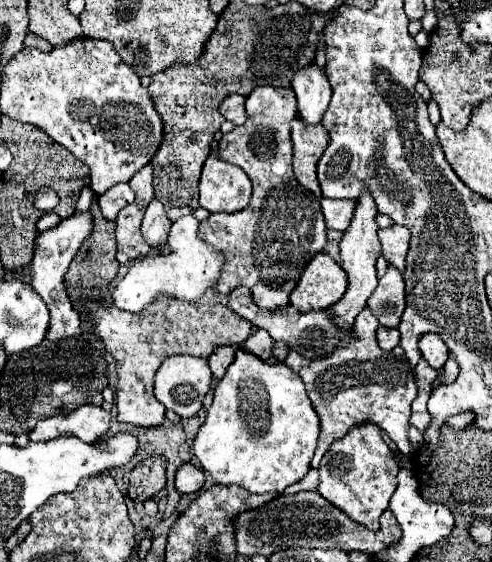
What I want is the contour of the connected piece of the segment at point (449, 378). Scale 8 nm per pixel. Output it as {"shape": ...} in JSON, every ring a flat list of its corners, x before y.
{"shape":[[449,358,442,370,442,374,439,377,440,384,450,384,454,382,459,375,459,367,457,362]]}

